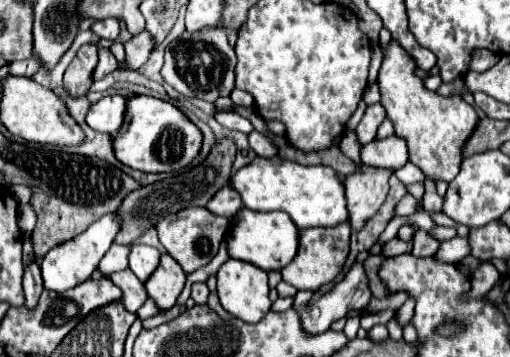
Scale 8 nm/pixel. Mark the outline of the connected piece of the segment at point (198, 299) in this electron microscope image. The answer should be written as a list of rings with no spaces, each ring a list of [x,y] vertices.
[[[194,283],[192,285],[192,299],[194,299],[194,303],[196,305],[204,305],[206,303],[206,299],[208,299],[208,287],[206,287],[206,283]]]

